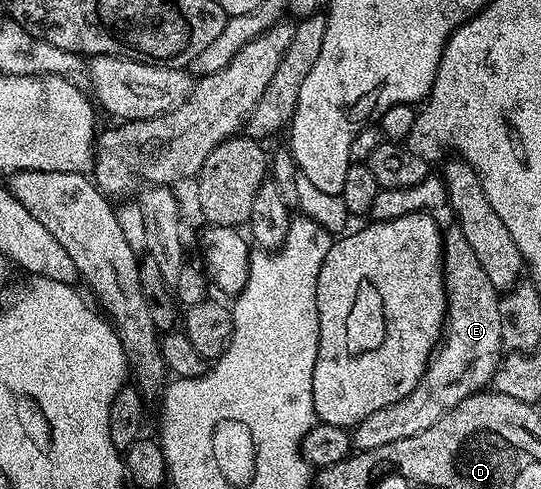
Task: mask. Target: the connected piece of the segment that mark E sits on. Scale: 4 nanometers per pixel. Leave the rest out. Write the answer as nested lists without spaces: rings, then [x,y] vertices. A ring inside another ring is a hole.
[[[459,224],[444,231],[444,284],[446,288],[446,320],[442,344],[429,362],[427,371],[418,387],[398,403],[366,415],[351,430],[352,444],[357,450],[377,449],[398,439],[410,439],[426,427],[434,427],[442,415],[446,415],[462,399],[487,390],[492,376],[502,360],[504,340],[502,339],[501,294],[497,293],[490,275],[482,269],[474,247],[466,241],[466,235]]]

